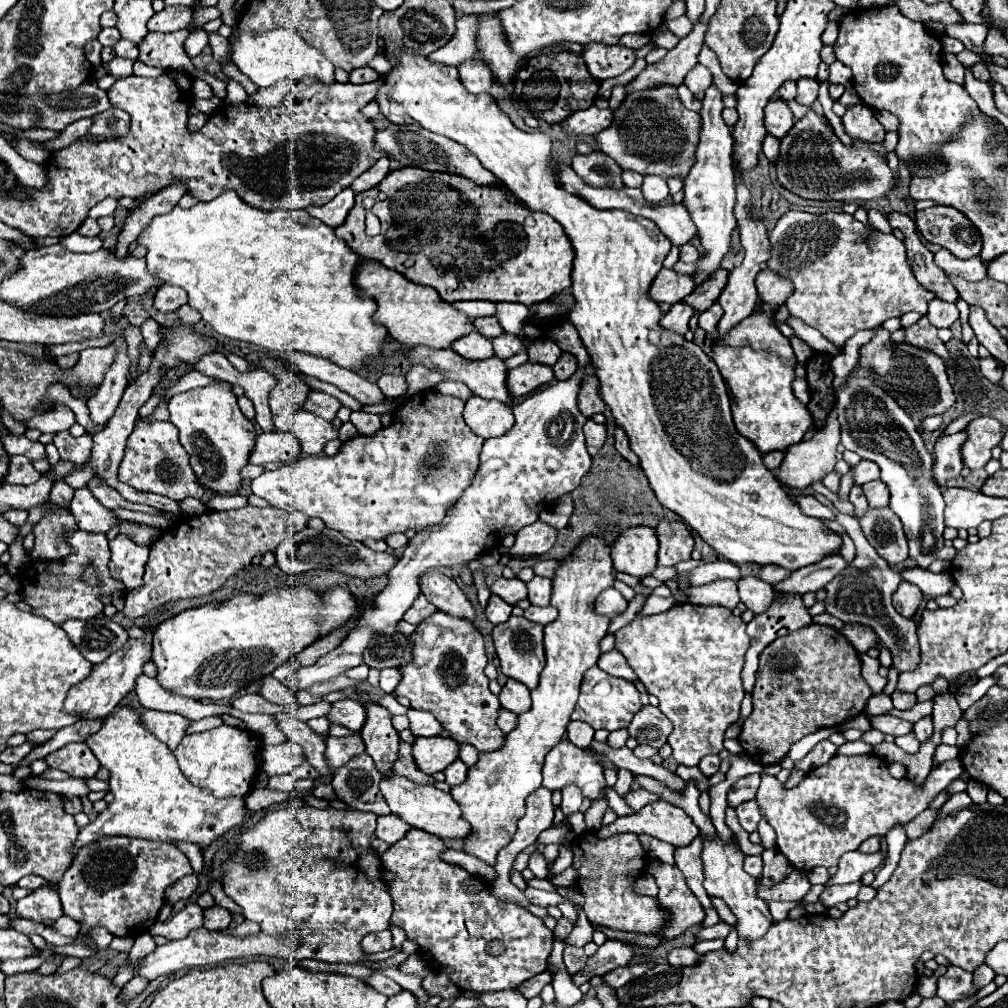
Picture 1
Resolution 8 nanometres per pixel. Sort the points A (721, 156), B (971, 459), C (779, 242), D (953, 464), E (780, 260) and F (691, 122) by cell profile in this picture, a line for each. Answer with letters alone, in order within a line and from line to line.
A
B
C E
D
F

